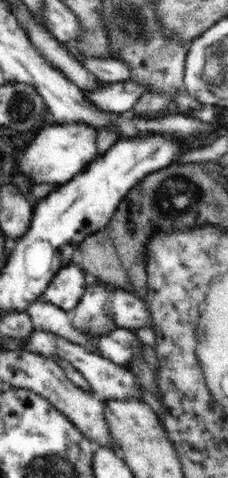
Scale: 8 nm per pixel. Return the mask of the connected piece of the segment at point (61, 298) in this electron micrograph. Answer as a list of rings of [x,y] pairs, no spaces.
[[[73,264],[61,268],[52,277],[44,293],[38,297],[38,301],[52,303],[67,312],[74,309],[86,287],[84,275],[82,269]]]

